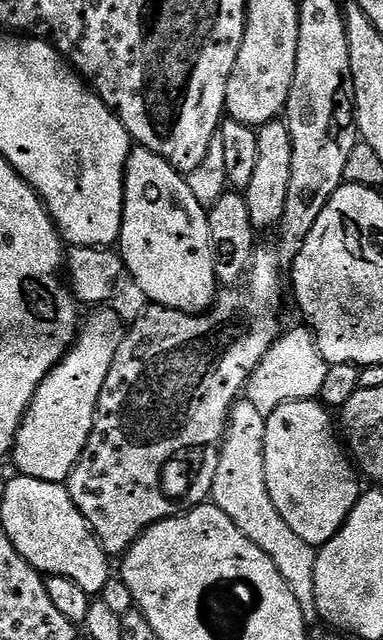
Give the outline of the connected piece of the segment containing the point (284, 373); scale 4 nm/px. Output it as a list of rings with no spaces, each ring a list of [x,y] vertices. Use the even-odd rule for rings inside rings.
[[[299,326],[281,334],[248,378],[246,397],[265,417],[287,403],[316,399],[322,389],[322,381],[326,381],[330,364],[322,357],[311,330],[307,326]]]

